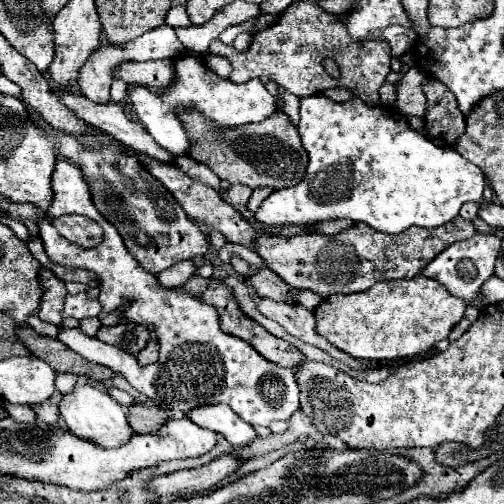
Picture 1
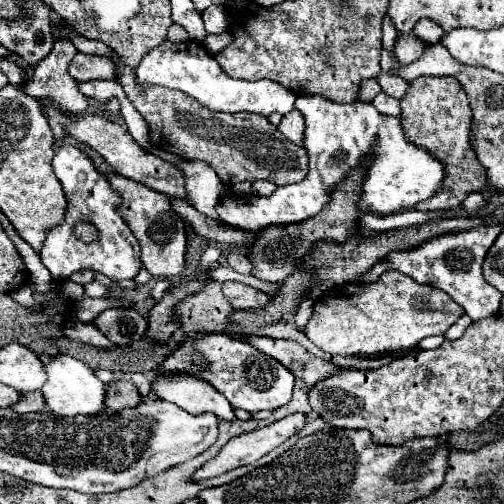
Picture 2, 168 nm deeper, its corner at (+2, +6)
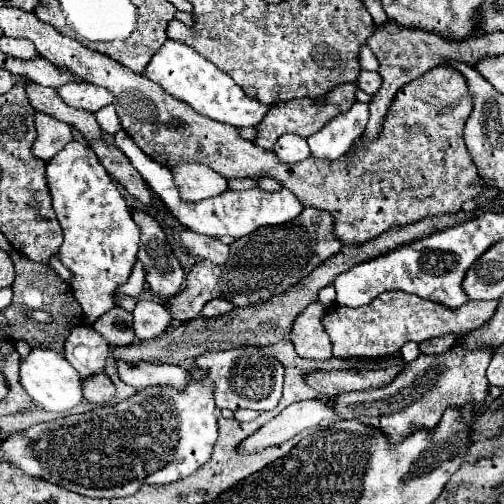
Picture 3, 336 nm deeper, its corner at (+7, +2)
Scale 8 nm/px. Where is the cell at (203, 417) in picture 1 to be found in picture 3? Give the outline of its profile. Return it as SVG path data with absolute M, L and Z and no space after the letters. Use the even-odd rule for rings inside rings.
M123 360L115 362L119 378L133 386L135 390L143 390L147 386L173 386L181 388L189 382L187 372L175 364L153 364L153 362L137 362L127 364Z

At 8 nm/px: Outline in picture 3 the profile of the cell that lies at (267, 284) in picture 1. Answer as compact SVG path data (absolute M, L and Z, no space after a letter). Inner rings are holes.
M181 230L179 238L181 238L181 246L191 256L211 260L213 264L223 264L229 256L229 246L219 242L219 238L203 236L203 234L197 234L197 232L191 232L191 230Z

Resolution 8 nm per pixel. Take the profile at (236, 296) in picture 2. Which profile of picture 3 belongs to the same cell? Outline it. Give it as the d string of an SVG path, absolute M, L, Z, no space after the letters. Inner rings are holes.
M215 298L209 304L205 304L205 308L201 310L201 314L205 318L215 318L215 316L221 316L221 314L225 314L229 310L233 310L233 304L231 302L225 302L223 298Z

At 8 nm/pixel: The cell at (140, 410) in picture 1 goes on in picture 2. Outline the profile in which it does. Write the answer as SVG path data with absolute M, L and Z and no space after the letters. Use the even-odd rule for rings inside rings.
M116 380L112 384L108 384L106 388L106 406L114 412L124 410L124 408L134 408L138 404L142 404L142 396L136 390L136 386L132 382L124 382L124 380Z

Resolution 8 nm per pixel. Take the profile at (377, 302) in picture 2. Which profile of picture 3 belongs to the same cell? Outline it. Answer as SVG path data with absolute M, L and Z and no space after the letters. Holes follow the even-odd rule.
M405 292L379 294L371 304L361 308L333 306L325 316L325 330L333 344L335 358L381 358L401 350L407 342L425 342L445 334L469 334L481 328L497 310L499 300L471 300L459 310L449 310L437 302L423 300Z

